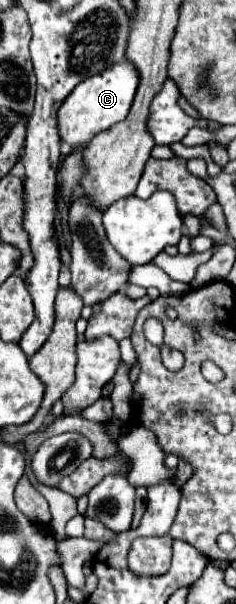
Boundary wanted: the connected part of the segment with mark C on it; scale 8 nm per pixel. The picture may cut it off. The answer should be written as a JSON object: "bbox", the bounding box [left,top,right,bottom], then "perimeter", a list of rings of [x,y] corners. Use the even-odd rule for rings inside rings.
{"bbox":[58,63,138,149],"perimeter":[[[116,63],[116,67],[110,67],[98,75],[92,75],[90,79],[82,81],[60,105],[58,109],[58,131],[60,131],[60,141],[70,147],[76,149],[88,141],[92,141],[94,135],[98,135],[100,131],[112,127],[114,123],[126,119],[134,93],[138,87],[138,75],[136,69],[128,63]]]}

